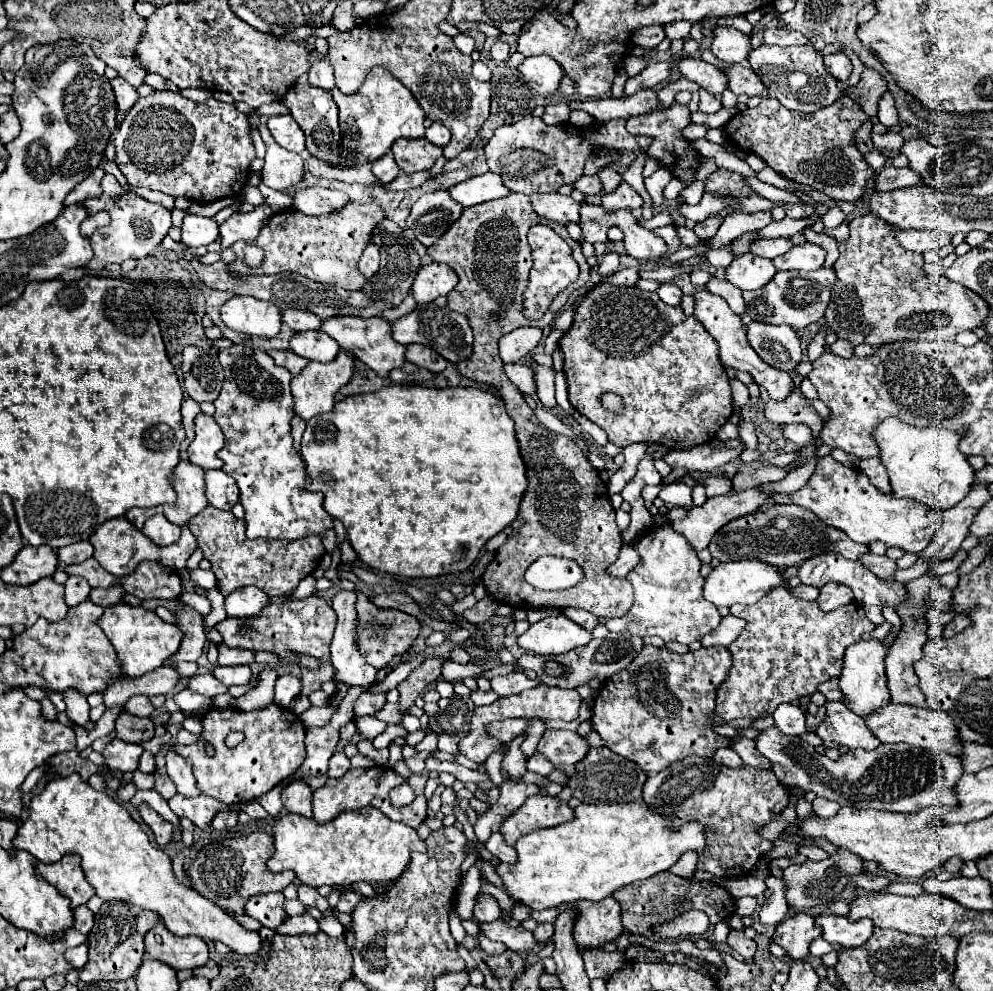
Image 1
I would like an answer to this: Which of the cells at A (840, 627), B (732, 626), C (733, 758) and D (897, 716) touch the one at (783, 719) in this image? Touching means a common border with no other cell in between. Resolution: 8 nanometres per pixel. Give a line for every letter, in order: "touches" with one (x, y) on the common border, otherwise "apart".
A: touches (778, 706)
B: apart
C: apart
D: apart

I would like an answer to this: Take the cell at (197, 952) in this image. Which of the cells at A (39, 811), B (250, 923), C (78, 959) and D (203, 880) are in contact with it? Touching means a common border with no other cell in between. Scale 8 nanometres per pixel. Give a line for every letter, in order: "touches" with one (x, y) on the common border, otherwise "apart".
A: touches (185, 935)
B: apart
C: apart
D: apart

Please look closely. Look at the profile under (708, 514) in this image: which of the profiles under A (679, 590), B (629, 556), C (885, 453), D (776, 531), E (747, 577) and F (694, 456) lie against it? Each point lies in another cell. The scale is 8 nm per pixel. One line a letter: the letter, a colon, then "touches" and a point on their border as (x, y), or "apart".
A: touches (683, 538)
B: apart
C: apart
D: touches (730, 522)
E: apart
F: apart

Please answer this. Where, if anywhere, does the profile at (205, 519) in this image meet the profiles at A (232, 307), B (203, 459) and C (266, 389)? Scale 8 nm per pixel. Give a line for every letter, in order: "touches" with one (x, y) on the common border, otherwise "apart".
A: apart
B: apart
C: touches (276, 539)

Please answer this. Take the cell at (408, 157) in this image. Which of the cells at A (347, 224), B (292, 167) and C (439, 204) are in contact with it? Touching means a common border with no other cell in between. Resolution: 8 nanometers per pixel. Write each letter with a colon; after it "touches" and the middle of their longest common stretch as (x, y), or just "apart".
A: apart
B: apart
C: apart

